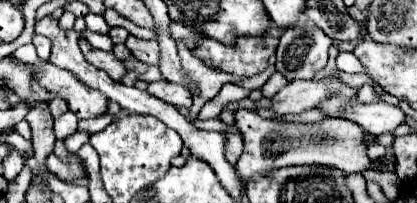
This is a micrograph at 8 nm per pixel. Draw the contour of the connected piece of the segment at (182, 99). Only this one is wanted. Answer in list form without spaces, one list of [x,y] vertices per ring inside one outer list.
[[[157,80],[151,82],[147,90],[151,90],[153,96],[159,96],[159,100],[163,98],[169,104],[191,108],[191,92],[187,88],[181,88],[181,84],[169,84],[167,80]]]

